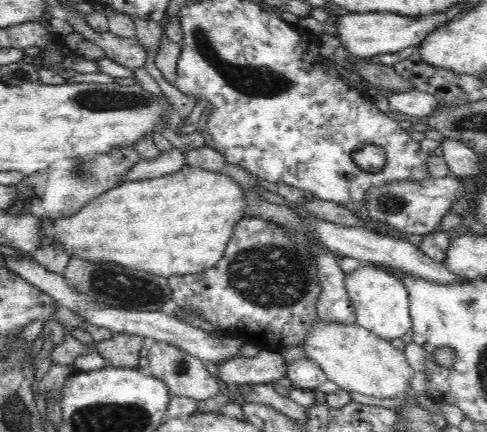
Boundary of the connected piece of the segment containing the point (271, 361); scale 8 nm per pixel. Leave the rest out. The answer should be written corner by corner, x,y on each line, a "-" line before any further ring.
263,349
254,357
228,357
211,367
213,374
226,384
247,385
274,384
285,376
288,365
281,352

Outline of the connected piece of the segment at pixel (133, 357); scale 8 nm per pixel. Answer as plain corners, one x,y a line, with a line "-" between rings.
115,333
111,339
98,342
95,347
112,367
138,369
143,364
140,350
148,343
146,338
137,334

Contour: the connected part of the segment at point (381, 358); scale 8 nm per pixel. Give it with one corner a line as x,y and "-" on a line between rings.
319,319
314,327
307,332
307,337
304,337
301,346
305,357
319,366
327,376
327,380
335,382
342,390
360,392
360,394
374,396
374,398
407,396
408,392
412,390
410,378
412,378
414,370
406,361
404,351
392,347
390,341
377,337
368,329
357,324
339,324
338,322
326,322

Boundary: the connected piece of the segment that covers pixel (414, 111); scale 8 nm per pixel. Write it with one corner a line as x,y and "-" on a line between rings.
415,88
399,93
391,91
390,95
387,96
387,100
392,110
418,118
430,116
435,110
444,106
437,96

